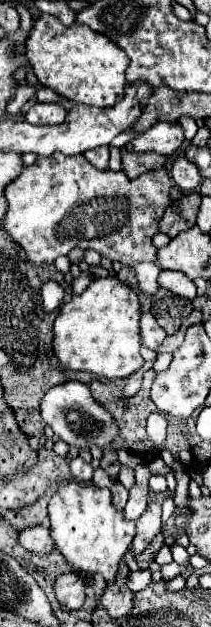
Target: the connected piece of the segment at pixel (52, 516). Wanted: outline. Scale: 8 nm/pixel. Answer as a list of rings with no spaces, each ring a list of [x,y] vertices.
[[[76,481],[62,483],[48,503],[48,519],[56,549],[74,569],[90,579],[100,573],[108,585],[116,579],[118,565],[134,537],[134,523],[124,521],[122,511],[112,507],[110,491]]]

